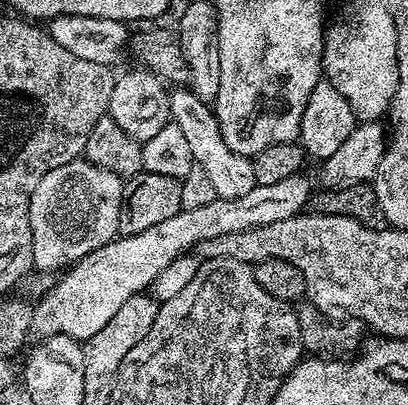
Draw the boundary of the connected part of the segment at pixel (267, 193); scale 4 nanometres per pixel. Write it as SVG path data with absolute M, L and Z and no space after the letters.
M299 173L286 180L278 180L278 184L257 185L250 192L246 192L246 195L235 200L222 200L216 197L210 204L180 210L160 224L155 224L132 236L117 237L102 248L90 252L75 266L67 267L63 275L65 278L61 282L60 279L53 281L52 287L39 295L37 302L40 303L32 306L32 334L40 340L61 334L72 337L81 344L87 342L110 322L110 316L114 316L114 312L118 312L118 308L122 308L122 304L126 304L130 296L151 287L158 272L162 272L176 257L191 251L196 245L208 239L248 231L250 228L264 227L266 224L276 224L278 220L290 220L290 216L301 213L314 193L314 187L304 177L303 173Z

